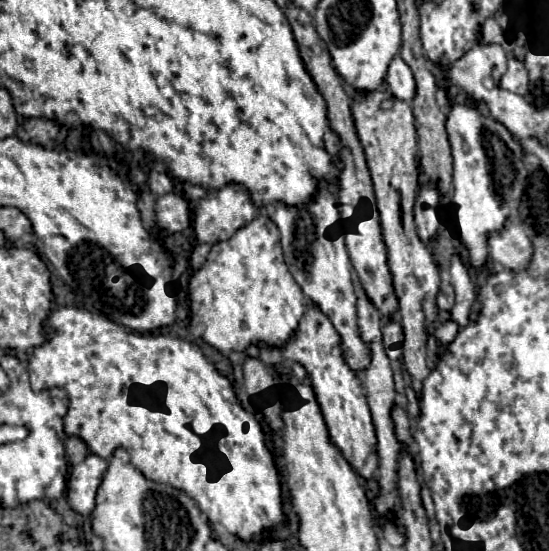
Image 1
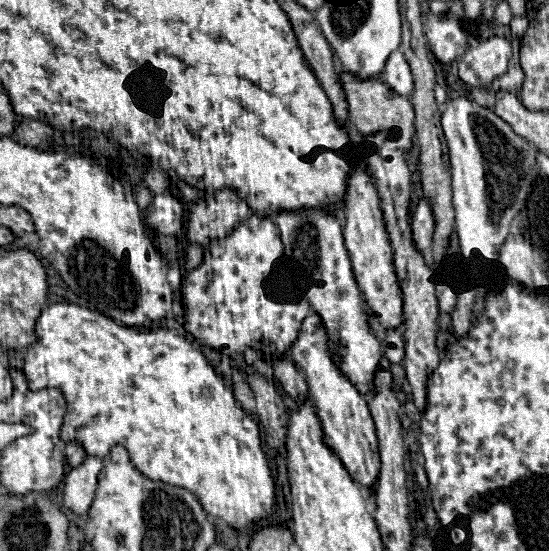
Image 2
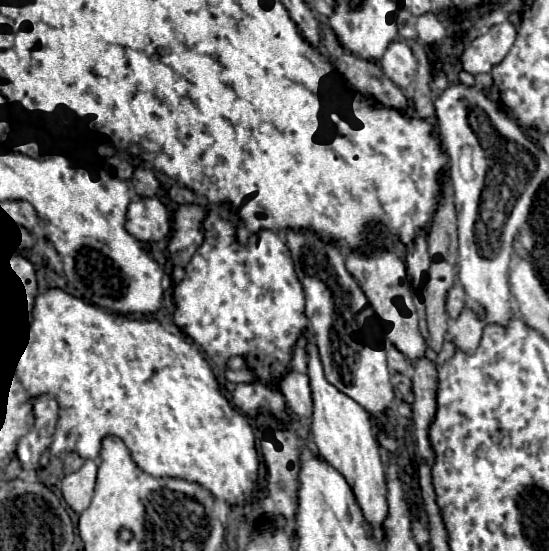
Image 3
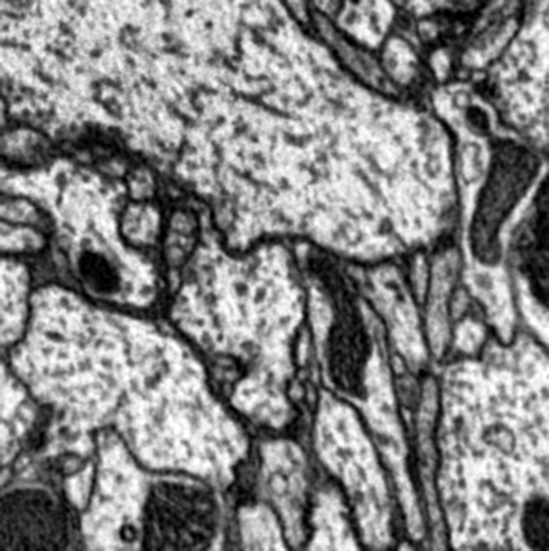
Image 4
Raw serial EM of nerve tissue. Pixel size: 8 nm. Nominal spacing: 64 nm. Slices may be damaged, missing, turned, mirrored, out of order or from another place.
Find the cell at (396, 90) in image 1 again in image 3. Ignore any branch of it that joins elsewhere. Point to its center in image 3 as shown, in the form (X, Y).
(400, 64)

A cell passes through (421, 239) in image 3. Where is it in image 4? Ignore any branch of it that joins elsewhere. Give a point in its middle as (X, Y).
(418, 277)

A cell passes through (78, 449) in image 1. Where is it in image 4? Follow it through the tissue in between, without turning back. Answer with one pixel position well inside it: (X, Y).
(71, 464)

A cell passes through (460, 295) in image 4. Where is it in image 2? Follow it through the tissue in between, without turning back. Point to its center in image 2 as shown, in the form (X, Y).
(447, 301)

